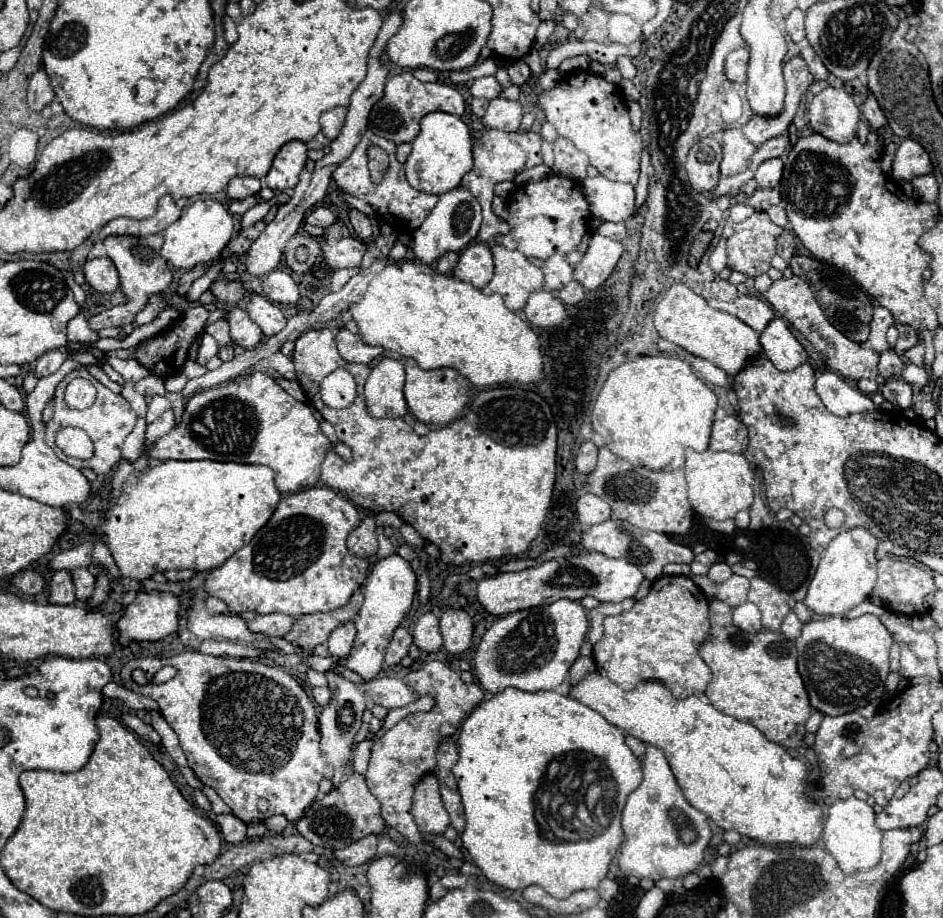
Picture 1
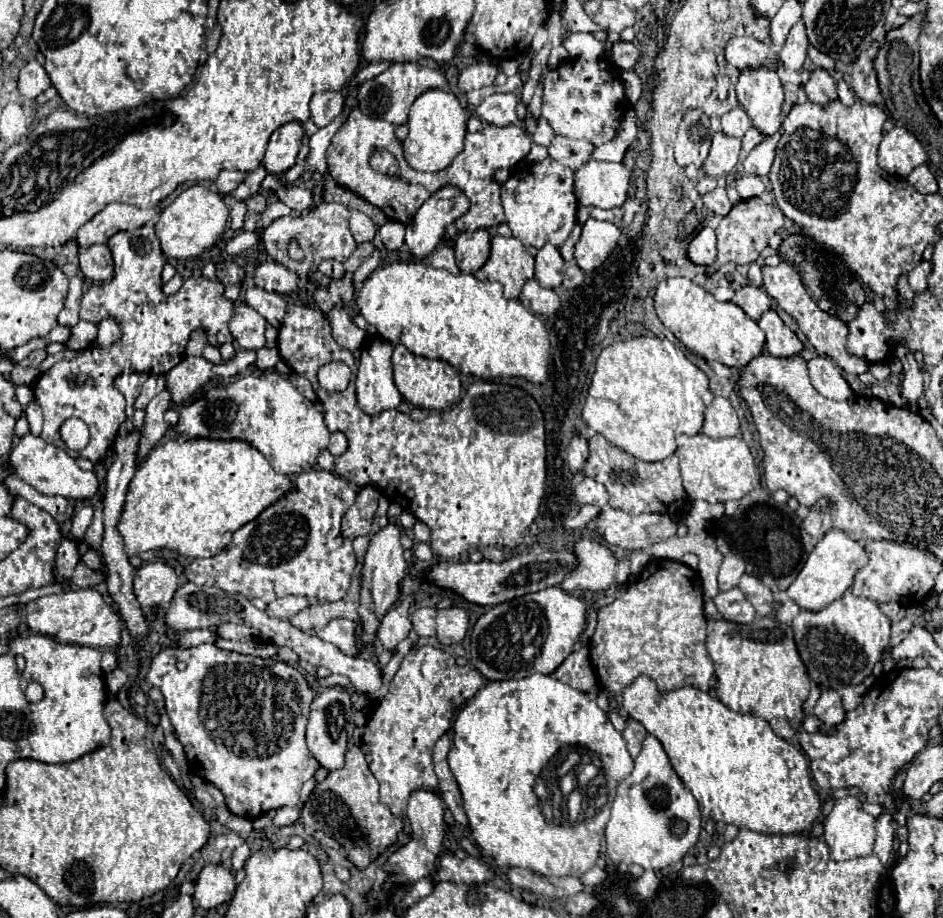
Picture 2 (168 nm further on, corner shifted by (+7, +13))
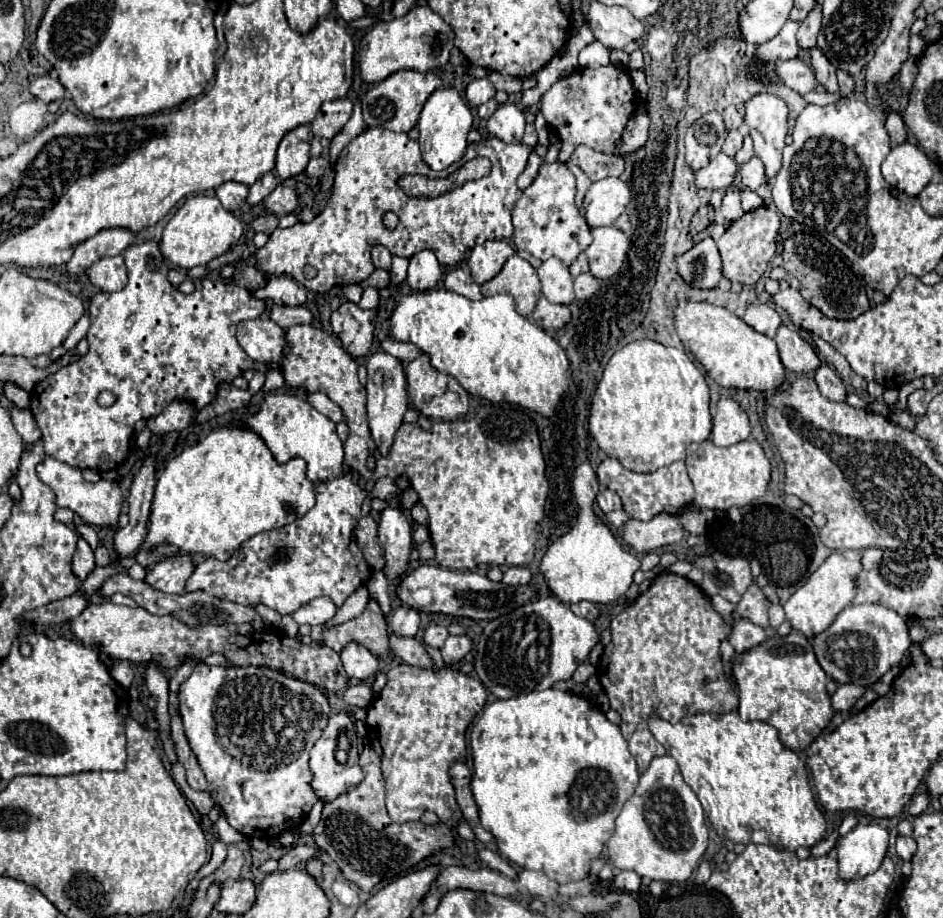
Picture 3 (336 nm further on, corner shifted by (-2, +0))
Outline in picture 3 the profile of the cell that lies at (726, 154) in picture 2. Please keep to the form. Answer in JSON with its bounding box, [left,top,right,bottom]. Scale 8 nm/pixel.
[695,153,737,189]

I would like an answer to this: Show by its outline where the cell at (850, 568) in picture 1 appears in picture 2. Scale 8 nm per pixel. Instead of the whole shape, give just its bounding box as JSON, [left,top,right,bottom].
[786,530,868,612]

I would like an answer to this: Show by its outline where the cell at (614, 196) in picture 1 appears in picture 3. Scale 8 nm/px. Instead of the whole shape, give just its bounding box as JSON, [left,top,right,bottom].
[583,177,631,227]

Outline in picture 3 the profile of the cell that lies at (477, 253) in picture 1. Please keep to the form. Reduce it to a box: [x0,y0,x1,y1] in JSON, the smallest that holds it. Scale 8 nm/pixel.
[467,241,515,285]

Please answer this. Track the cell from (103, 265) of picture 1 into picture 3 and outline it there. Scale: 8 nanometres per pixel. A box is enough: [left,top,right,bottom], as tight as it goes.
[87,255,127,291]

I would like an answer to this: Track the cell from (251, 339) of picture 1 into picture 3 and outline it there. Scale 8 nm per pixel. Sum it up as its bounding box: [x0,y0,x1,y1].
[237,317,285,363]

